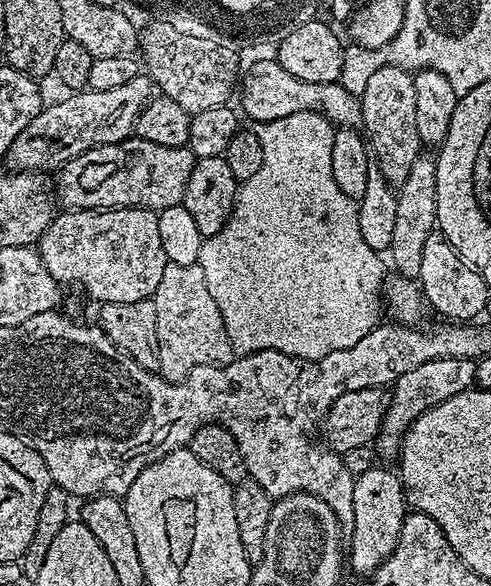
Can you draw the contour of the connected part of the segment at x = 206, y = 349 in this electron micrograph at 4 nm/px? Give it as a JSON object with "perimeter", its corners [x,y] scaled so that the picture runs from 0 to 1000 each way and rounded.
{"perimeter":[[[405,449],[387,454],[346,451],[330,461],[330,481],[310,510],[322,536],[324,640],[336,648],[369,648],[403,625],[466,621],[477,611],[473,585],[452,549],[452,529],[420,488],[420,468]]]}

